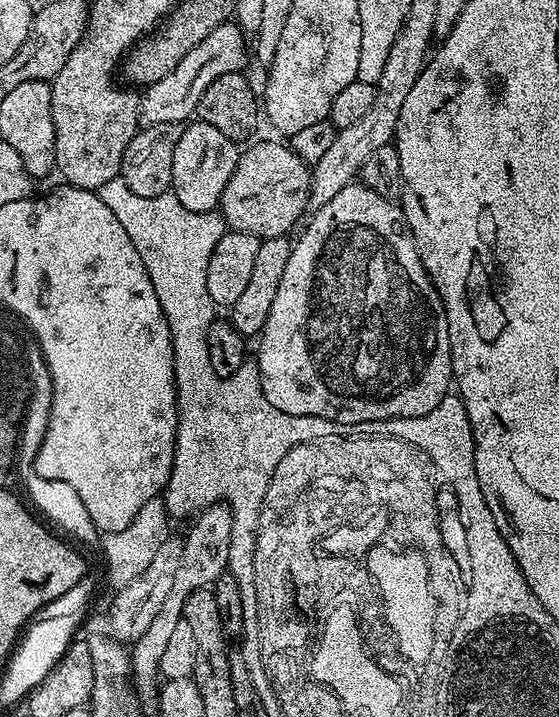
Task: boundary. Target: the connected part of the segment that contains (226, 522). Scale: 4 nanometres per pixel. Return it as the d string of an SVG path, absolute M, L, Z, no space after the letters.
M215 504L214 506L205 508L189 524L192 525L189 526L188 532L185 531L183 533L184 545L182 546L182 559L174 577L174 586L170 586L170 594L166 594L166 602L162 602L162 610L158 610L158 614L154 614L154 622L150 622L150 627L146 629L146 634L142 634L142 638L135 640L130 648L132 658L132 675L130 680L135 685L138 683L138 676L142 678L142 694L152 694L157 691L158 681L154 679L154 672L160 672L160 670L154 670L154 668L160 668L162 653L166 650L167 642L171 635L174 634L174 629L178 626L178 622L184 618L186 598L190 598L190 594L194 594L194 590L198 590L199 588L212 588L216 579L223 574L228 566L230 534L232 533L232 512L228 509L227 504Z

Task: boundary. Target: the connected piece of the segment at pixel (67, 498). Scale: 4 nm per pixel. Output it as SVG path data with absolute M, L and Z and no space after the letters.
M36 372L36 384L44 384L44 392L36 392L36 396L32 396L32 408L30 408L30 400L26 400L25 404L23 402L16 402L16 404L12 402L12 412L16 408L18 412L22 410L22 418L24 416L28 417L28 422L22 424L22 452L20 452L17 477L20 480L24 480L31 500L44 513L45 517L43 516L43 519L49 525L57 524L57 526L52 526L59 529L61 533L69 532L69 534L64 534L71 537L73 541L81 540L84 544L92 544L95 542L96 536L98 540L98 530L94 526L94 518L90 518L86 506L83 505L82 498L66 482L54 482L53 479L44 479L35 472L34 461L37 458L38 450L41 448L42 438L45 437L45 432L48 429L49 412L52 409L51 374L47 374L47 372Z

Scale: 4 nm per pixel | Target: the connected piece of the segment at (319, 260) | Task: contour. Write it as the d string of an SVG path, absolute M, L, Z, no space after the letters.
M365 189L368 200L344 200L339 196L330 198L326 206L315 209L311 213L312 221L308 229L292 246L290 262L286 262L286 270L282 273L282 282L278 285L278 295L270 305L270 314L264 323L264 330L258 337L260 353L254 357L254 363L260 370L262 394L266 394L266 402L282 410L282 414L295 416L317 416L326 418L333 425L336 424L364 424L367 420L383 422L390 418L416 418L428 414L442 402L442 398L449 395L450 385L453 383L452 351L450 350L450 334L446 326L444 308L440 305L440 295L432 284L432 279L420 261L412 231L404 217L404 209L399 203L393 202L387 196L376 198L374 190Z

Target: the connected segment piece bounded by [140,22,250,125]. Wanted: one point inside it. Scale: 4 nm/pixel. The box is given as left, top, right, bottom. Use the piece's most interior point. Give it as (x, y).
(174, 99)

